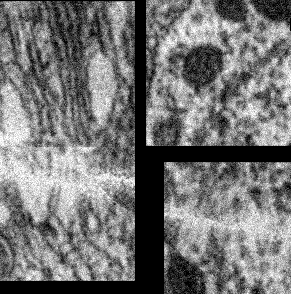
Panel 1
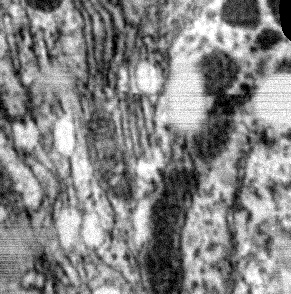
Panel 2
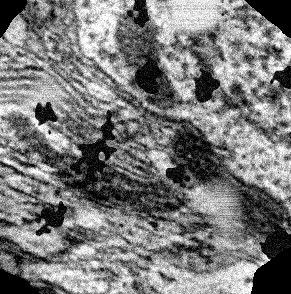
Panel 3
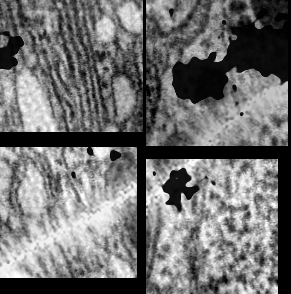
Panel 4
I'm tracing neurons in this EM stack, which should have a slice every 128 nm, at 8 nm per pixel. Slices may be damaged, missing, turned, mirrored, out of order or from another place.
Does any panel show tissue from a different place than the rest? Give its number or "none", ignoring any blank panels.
none

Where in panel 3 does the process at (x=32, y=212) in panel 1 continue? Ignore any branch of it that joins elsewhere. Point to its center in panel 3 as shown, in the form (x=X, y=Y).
(x=75, y=281)

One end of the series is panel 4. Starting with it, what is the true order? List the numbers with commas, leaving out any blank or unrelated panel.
4, 1, 2, 3

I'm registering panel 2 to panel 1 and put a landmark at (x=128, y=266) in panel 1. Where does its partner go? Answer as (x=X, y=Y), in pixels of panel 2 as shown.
(x=130, y=271)

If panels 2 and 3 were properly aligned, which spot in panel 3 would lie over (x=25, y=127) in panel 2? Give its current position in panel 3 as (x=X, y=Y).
(x=51, y=247)

